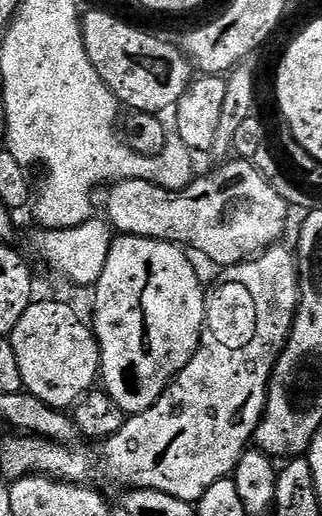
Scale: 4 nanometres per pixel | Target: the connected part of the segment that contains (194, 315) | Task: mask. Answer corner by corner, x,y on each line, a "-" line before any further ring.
119,235
93,289
92,327
102,350
100,380
106,383
106,395
128,414
152,407
202,342
208,292
185,254
177,244

